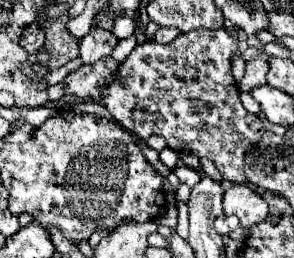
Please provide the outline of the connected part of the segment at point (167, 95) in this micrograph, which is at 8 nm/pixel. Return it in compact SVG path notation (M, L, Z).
M194 29L182 33L168 45L154 41L136 45L136 49L120 63L120 81L112 81L112 85L108 85L102 103L112 113L112 117L132 135L144 141L152 135L160 135L166 139L168 147L178 153L192 153L196 157L214 161L222 177L232 181L234 185L250 185L250 181L246 179L244 157L254 147L254 143L260 143L264 125L258 115L248 113L240 103L240 91L230 69L232 53L236 51L236 47L236 37L230 37L224 29Z

